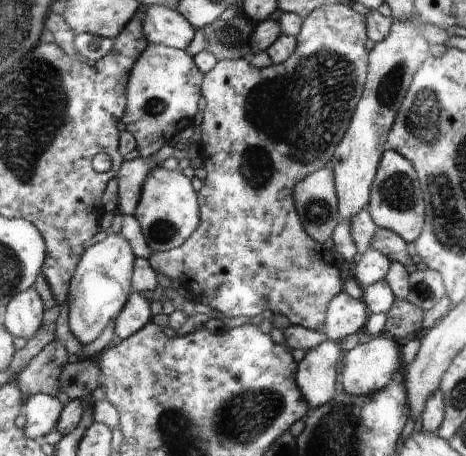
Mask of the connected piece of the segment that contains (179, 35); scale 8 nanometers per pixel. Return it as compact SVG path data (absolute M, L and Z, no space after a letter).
M150 6L144 18L144 34L157 45L187 49L198 34L198 29L175 8Z

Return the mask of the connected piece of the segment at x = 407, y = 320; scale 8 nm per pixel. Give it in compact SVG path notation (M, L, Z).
M406 298L396 299L386 314L385 330L393 338L406 340L411 336L419 336L423 331L422 322L425 311L412 304Z

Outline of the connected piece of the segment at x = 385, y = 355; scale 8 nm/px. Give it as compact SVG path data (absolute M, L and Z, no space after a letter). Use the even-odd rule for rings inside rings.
M372 336L368 342L354 346L344 358L340 371L343 391L354 396L368 396L386 388L400 368L400 350L394 340L382 336Z

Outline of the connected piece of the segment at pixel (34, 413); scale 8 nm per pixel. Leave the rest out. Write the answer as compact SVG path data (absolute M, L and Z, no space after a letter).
M34 394L28 402L28 436L30 438L42 438L50 434L54 428L58 429L59 422L63 416L66 402L52 396L51 394Z

